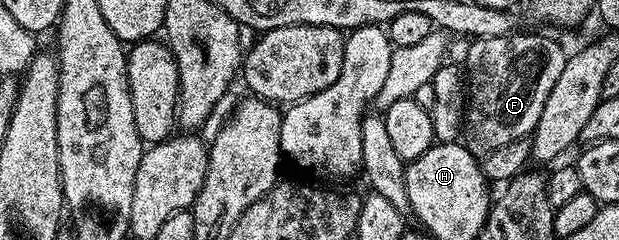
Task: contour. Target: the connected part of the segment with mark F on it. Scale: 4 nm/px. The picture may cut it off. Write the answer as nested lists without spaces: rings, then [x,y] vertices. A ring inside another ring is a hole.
[[[512,34],[501,37],[483,37],[470,41],[465,63],[465,88],[469,95],[465,100],[463,131],[461,140],[470,152],[486,154],[505,146],[505,142],[530,137],[541,118],[546,98],[553,84],[564,69],[568,53],[555,40],[547,36],[519,36]]]

